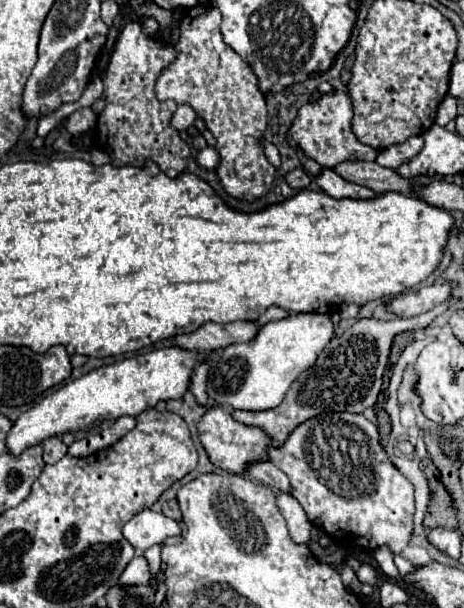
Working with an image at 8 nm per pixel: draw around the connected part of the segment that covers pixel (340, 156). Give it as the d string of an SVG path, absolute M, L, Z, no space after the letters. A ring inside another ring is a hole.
M336 90L334 94L324 94L318 102L310 102L300 108L290 132L288 142L292 146L300 146L306 156L316 160L320 166L334 168L346 160L376 160L378 150L358 142L352 128L352 102L346 92Z

